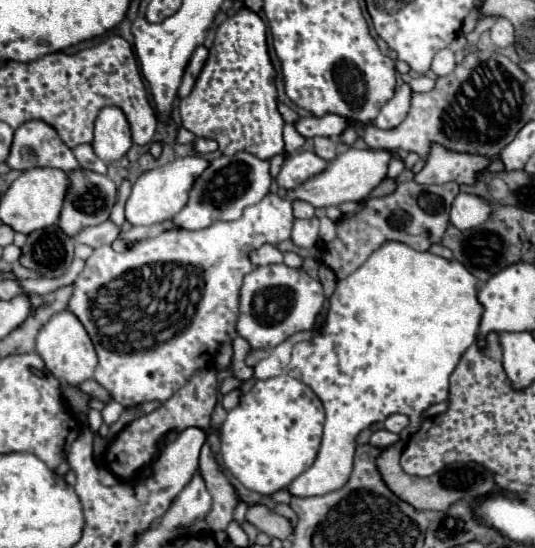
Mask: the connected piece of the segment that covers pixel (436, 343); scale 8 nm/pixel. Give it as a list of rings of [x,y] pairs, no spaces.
[[[387,242],[383,244],[383,248],[375,250],[367,262],[357,268],[353,274],[349,274],[345,280],[339,280],[337,282],[337,288],[329,300],[329,312],[327,312],[327,320],[325,320],[325,328],[321,332],[321,336],[313,336],[311,340],[307,342],[299,342],[295,344],[293,348],[293,356],[291,356],[291,372],[297,380],[305,382],[317,396],[319,400],[323,402],[325,406],[325,432],[323,432],[323,442],[321,442],[321,448],[319,448],[319,454],[313,462],[313,466],[303,472],[301,476],[297,476],[291,484],[289,484],[289,492],[293,496],[323,496],[327,492],[333,492],[333,490],[339,490],[343,488],[343,484],[349,480],[349,474],[351,474],[351,468],[353,468],[353,452],[355,452],[355,438],[359,436],[361,430],[369,428],[371,424],[375,422],[383,422],[387,416],[391,414],[405,414],[409,416],[409,434],[415,434],[421,430],[421,424],[423,424],[423,412],[431,406],[431,404],[437,404],[437,402],[443,402],[449,398],[449,376],[451,372],[455,370],[455,366],[459,364],[463,352],[477,340],[477,332],[479,332],[479,322],[481,322],[481,314],[483,314],[483,306],[481,302],[477,300],[477,278],[467,272],[467,268],[463,264],[459,264],[457,260],[447,260],[447,258],[441,258],[441,256],[435,256],[431,252],[417,252],[413,250],[411,246],[407,244],[401,244],[401,242]]]

